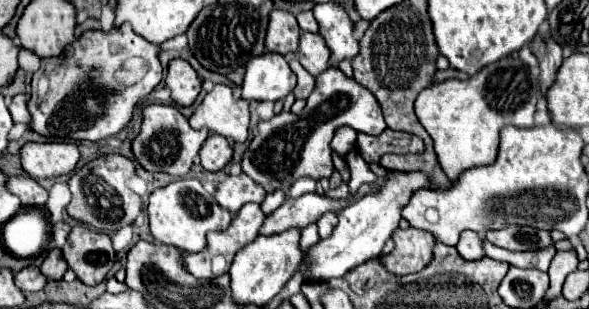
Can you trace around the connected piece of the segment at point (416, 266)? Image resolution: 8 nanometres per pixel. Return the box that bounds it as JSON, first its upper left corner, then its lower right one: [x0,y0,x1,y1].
[380,228,436,276]

